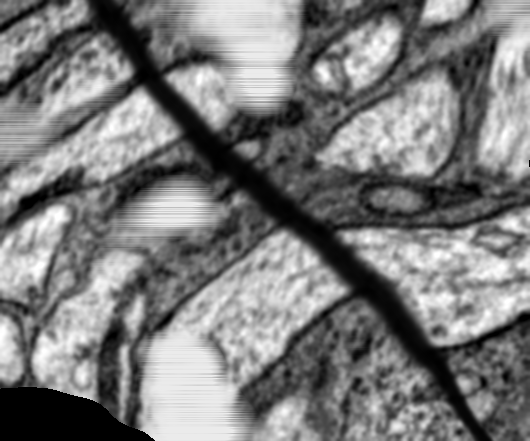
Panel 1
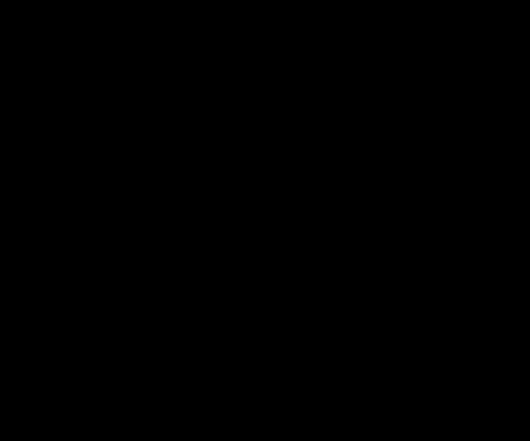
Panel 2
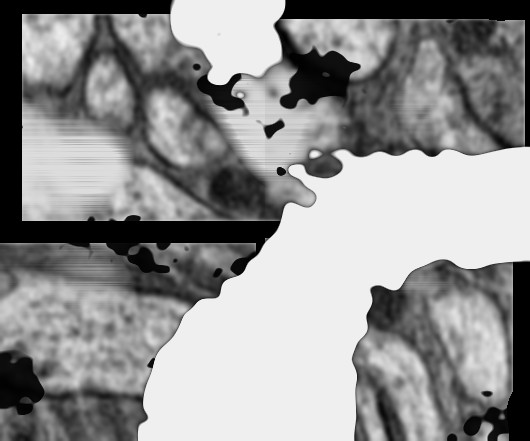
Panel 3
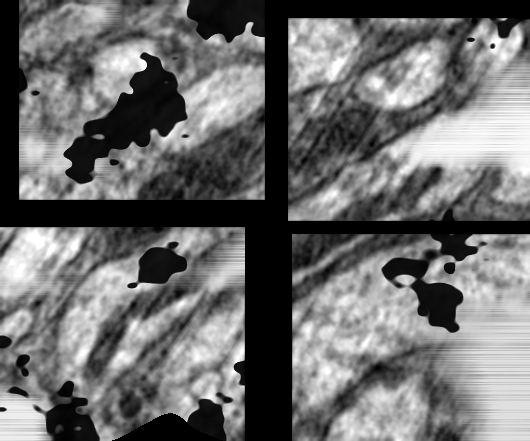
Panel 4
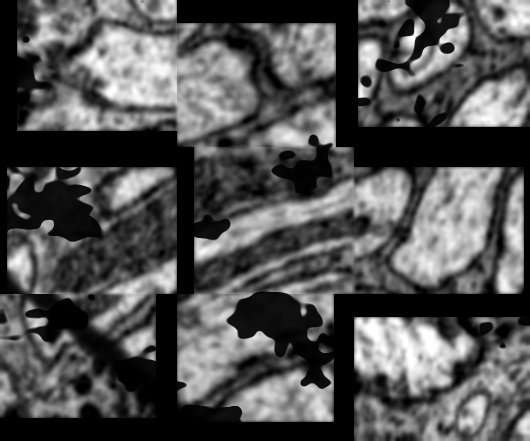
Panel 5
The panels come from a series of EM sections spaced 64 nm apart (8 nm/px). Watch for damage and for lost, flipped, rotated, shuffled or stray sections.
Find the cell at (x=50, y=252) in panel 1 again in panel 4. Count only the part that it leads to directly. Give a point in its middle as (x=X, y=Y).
(x=52, y=238)

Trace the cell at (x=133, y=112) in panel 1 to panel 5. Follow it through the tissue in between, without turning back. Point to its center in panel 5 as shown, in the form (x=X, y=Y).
(x=118, y=193)

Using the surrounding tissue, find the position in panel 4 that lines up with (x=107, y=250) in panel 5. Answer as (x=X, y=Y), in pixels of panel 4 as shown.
(x=195, y=172)

